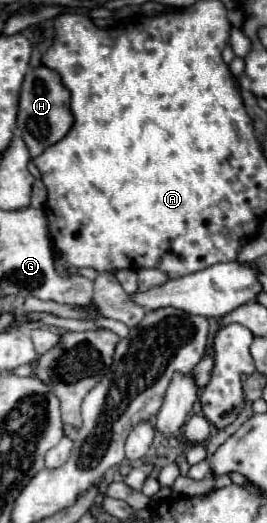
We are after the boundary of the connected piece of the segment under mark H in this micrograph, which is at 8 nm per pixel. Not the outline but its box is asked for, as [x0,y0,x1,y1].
[17,67,73,157]

